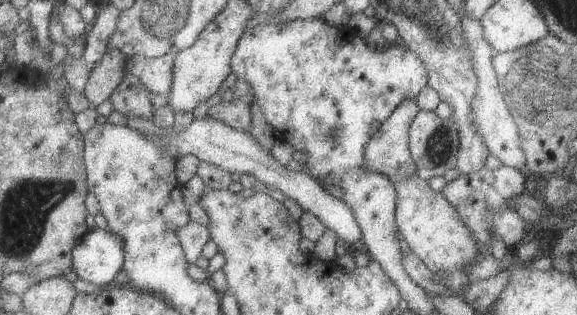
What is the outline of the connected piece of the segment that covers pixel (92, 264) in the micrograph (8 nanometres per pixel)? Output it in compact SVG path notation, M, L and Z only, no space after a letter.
M95 228L76 246L73 270L78 278L93 284L109 284L124 270L125 257L124 239L109 228Z

